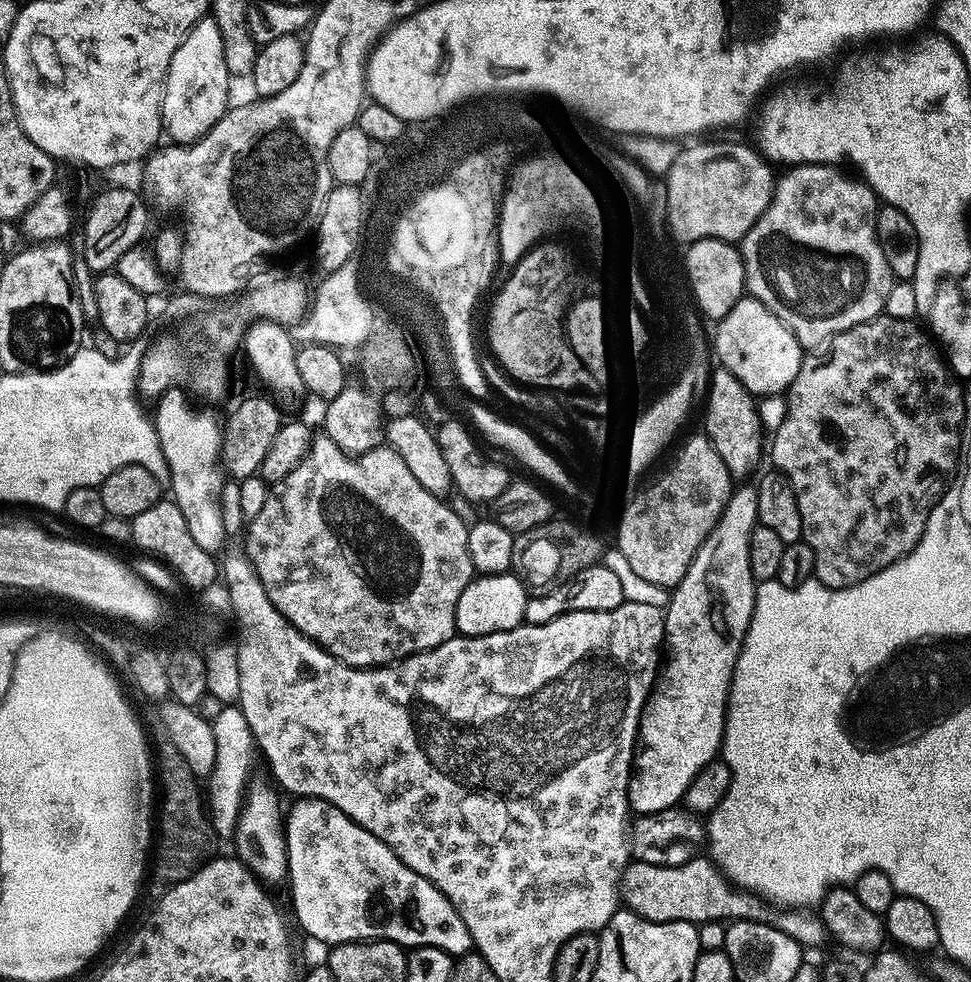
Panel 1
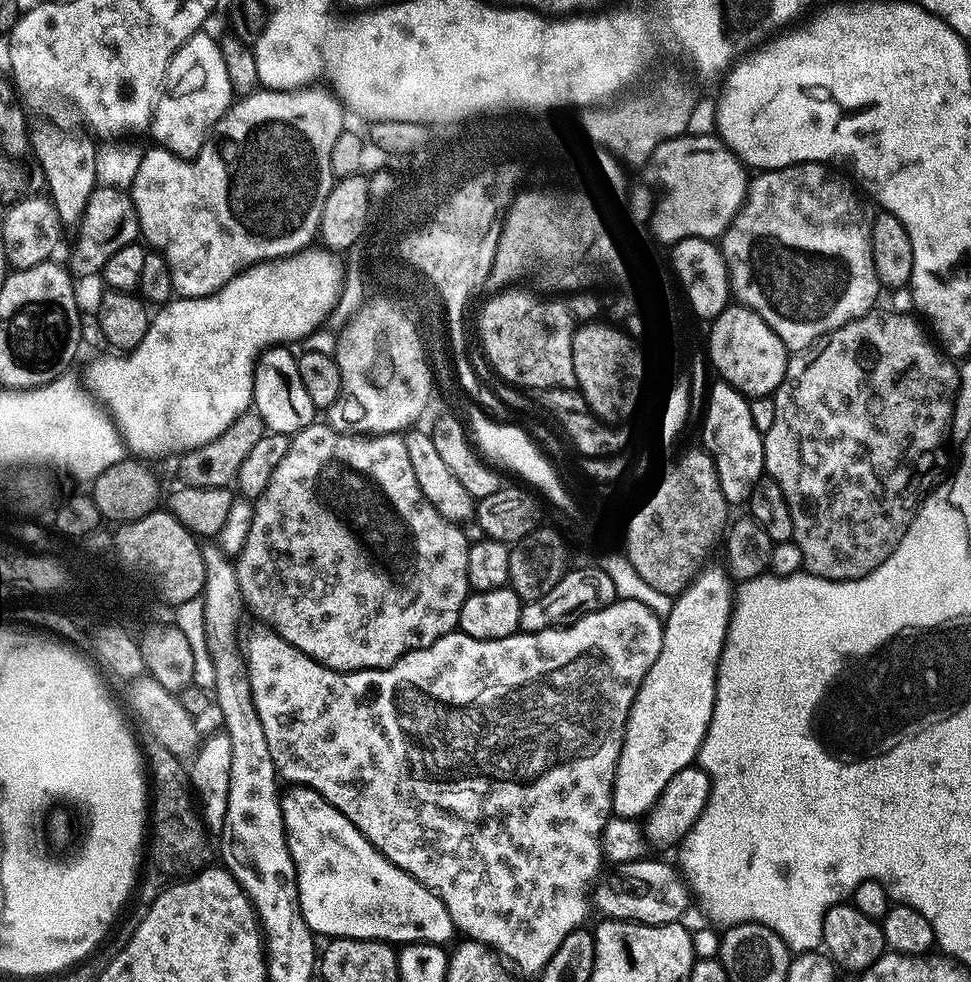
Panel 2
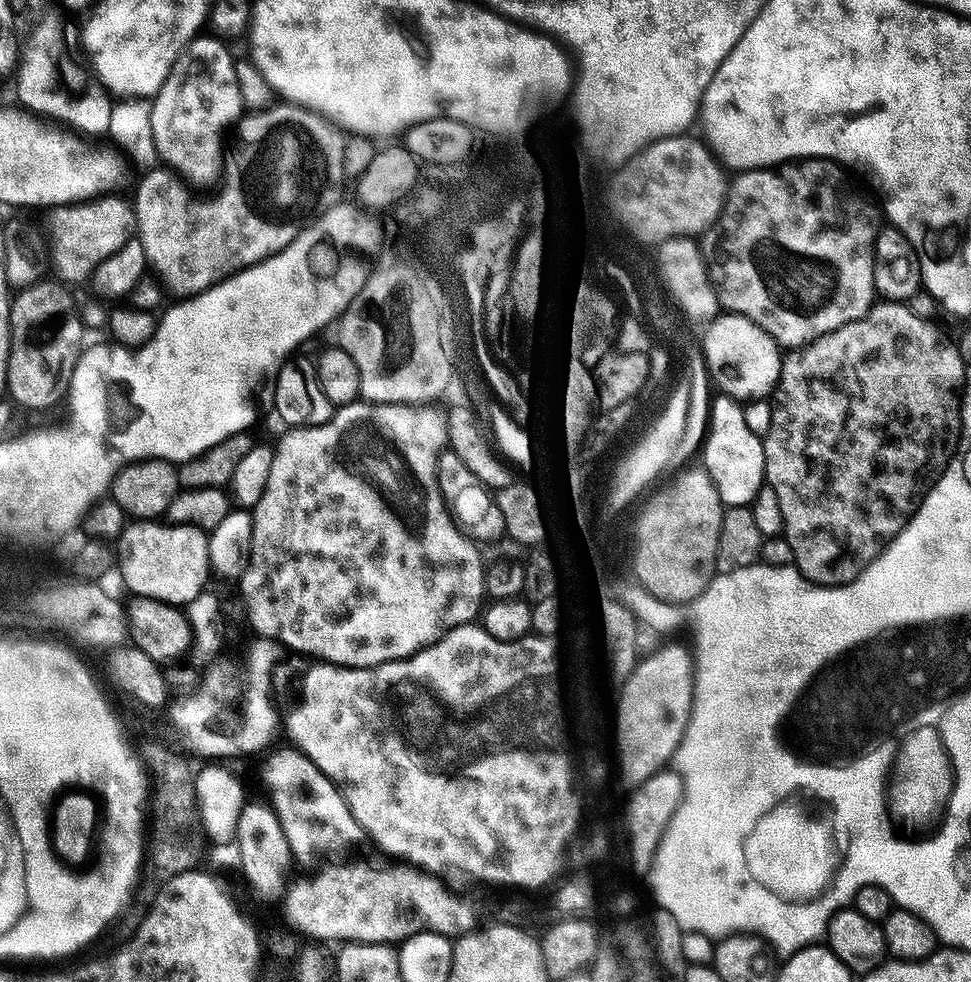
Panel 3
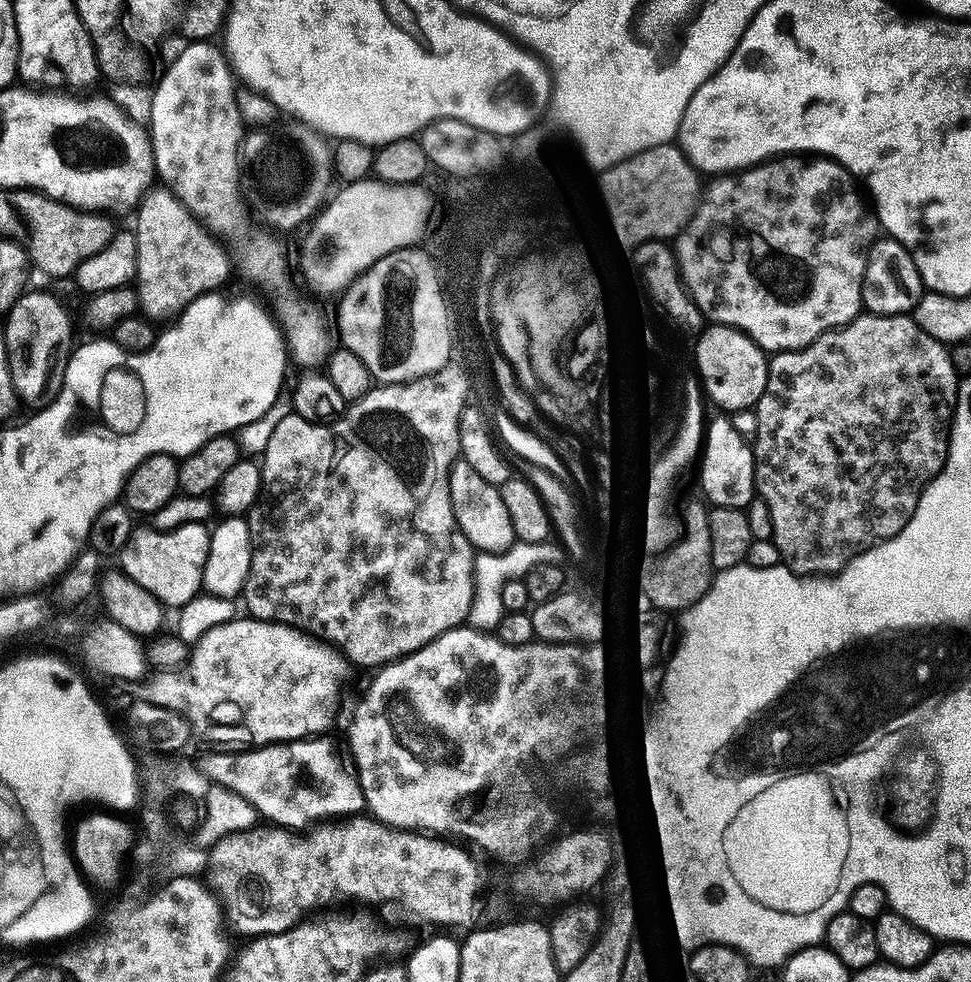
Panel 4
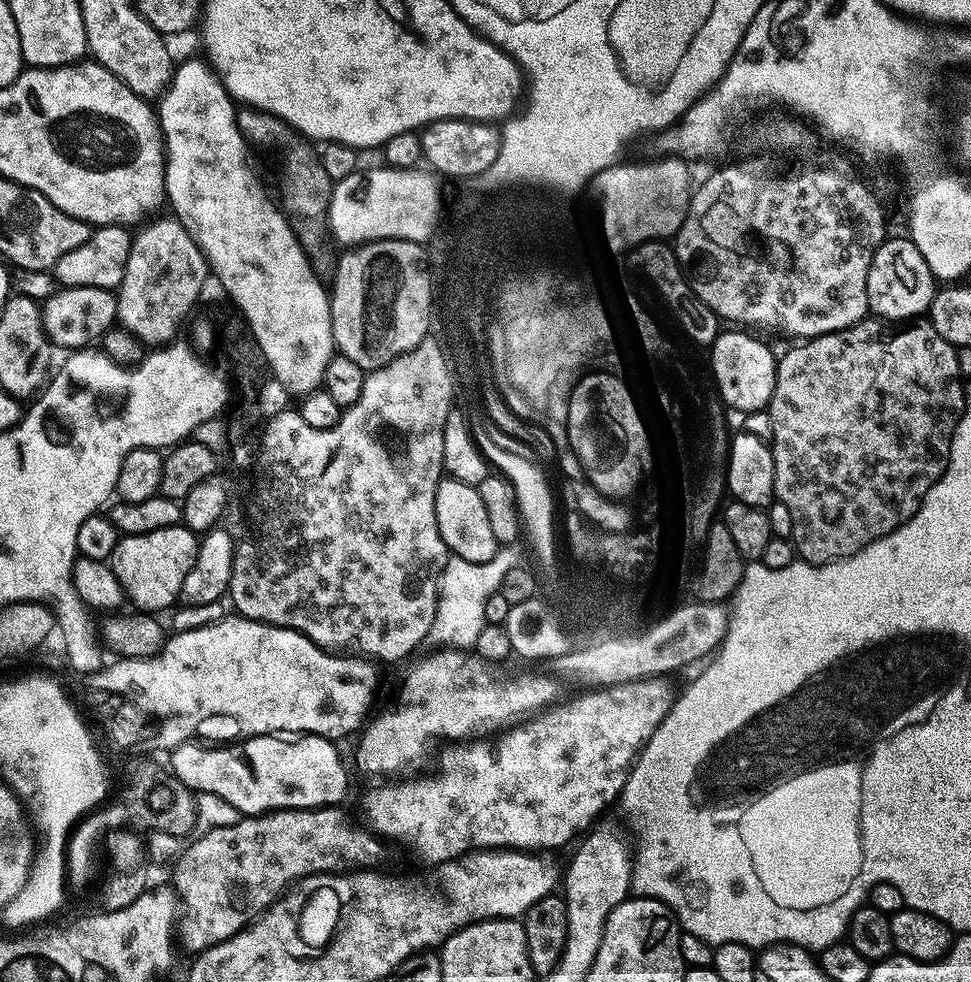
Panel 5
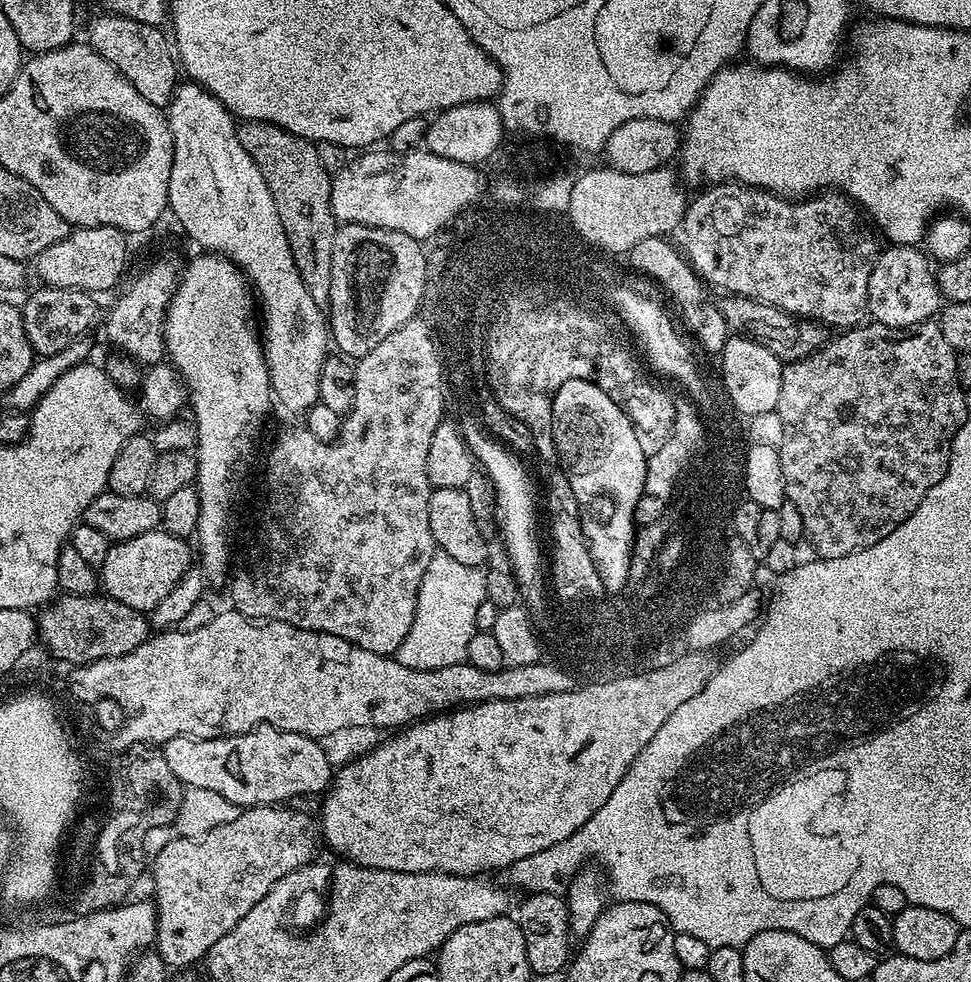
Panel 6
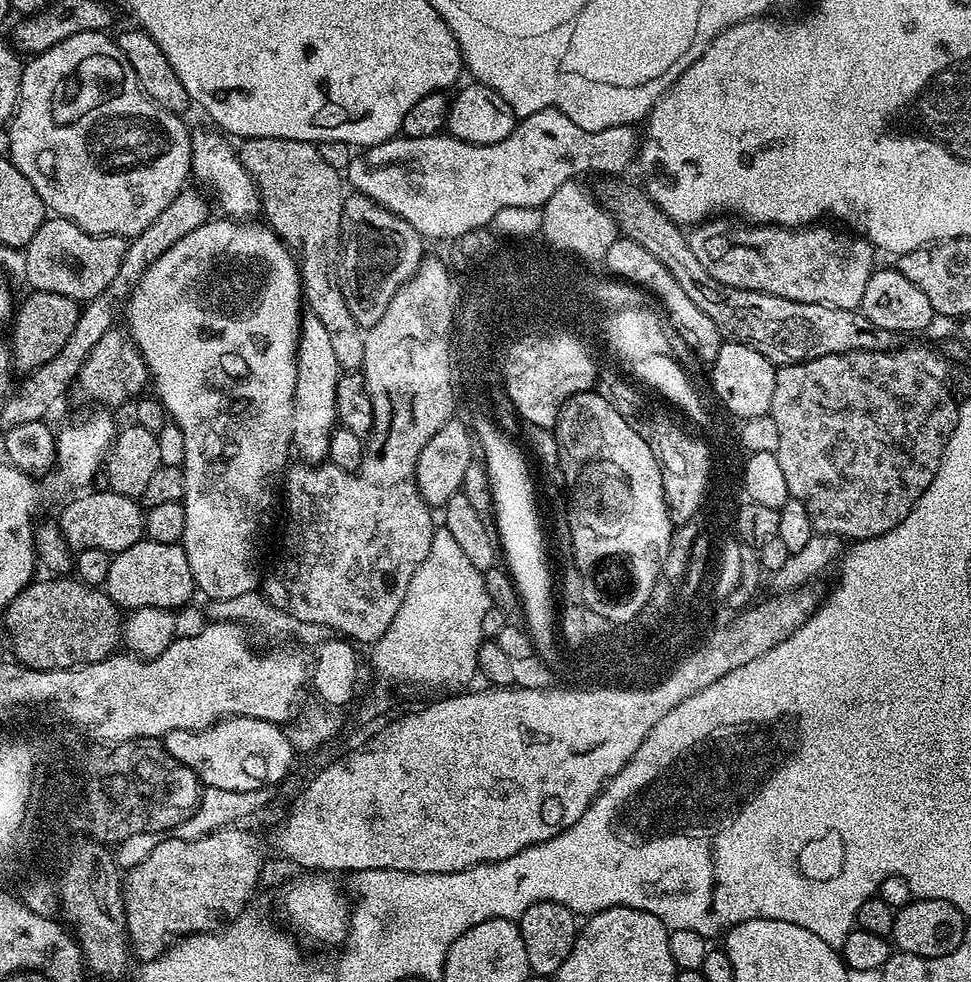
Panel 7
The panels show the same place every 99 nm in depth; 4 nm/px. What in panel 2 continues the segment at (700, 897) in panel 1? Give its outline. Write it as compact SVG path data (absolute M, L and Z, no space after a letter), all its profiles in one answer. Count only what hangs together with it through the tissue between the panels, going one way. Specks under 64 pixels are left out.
M648 859L626 861L615 869L616 873L613 876L605 875L599 881L594 890L594 908L595 911L597 908L601 912L601 917L610 920L629 920L631 924L674 924L685 919L683 916L688 912L688 900L690 901L688 881L675 867L672 869L660 860Z

